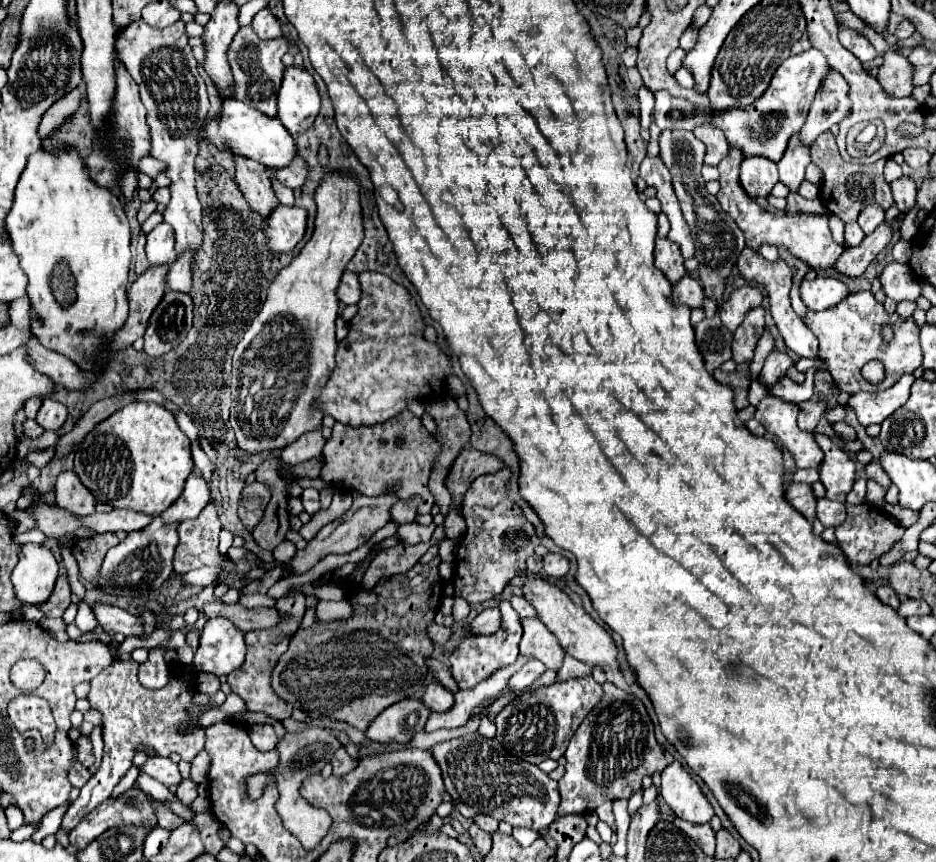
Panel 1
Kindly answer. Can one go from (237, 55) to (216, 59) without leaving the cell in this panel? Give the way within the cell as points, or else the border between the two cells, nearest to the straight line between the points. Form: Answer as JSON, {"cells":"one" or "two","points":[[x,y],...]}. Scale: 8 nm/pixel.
{"cells":"two","points":[[233,97],[231,93],[233,90],[233,74],[228,62],[227,53],[236,32],[241,27]]}

